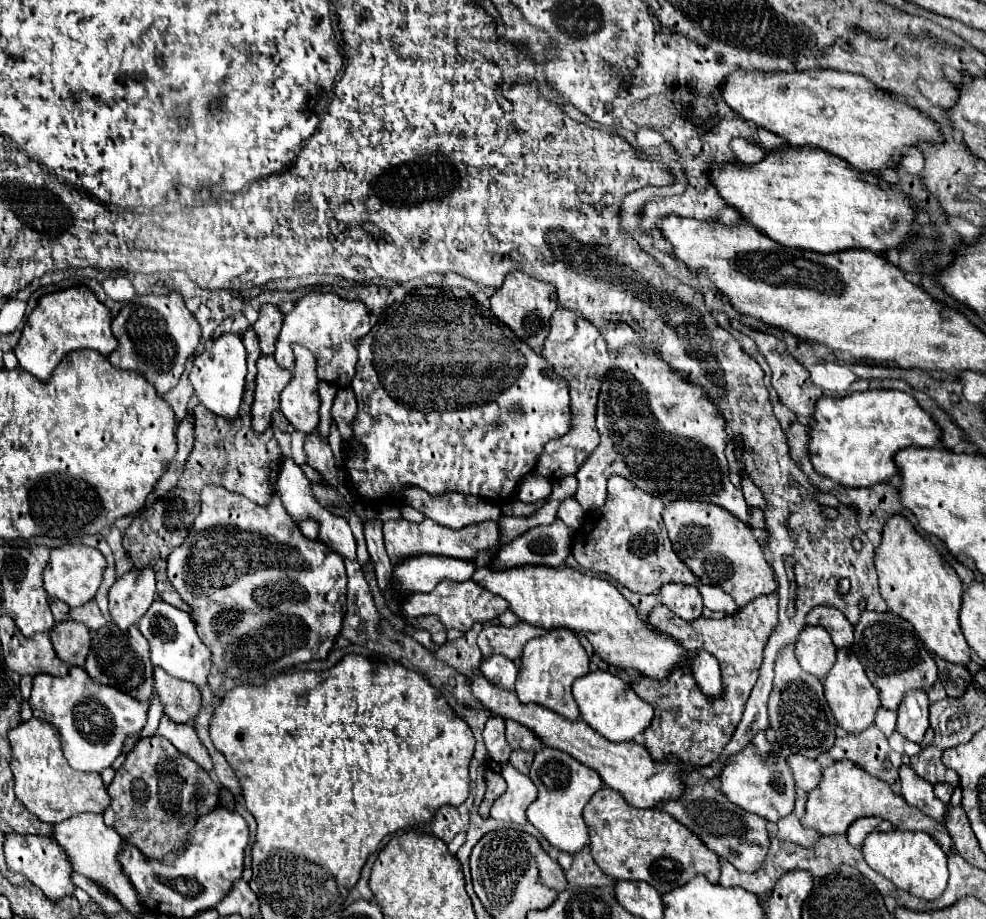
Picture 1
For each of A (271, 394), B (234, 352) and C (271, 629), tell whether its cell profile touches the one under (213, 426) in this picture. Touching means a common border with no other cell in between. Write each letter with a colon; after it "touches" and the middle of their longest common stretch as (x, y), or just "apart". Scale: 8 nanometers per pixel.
A: touches (252, 401)
B: touches (242, 393)
C: touches (237, 493)

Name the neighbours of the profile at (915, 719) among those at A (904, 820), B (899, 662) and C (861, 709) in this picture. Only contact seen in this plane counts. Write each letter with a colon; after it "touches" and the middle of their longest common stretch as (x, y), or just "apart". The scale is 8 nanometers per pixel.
A: apart
B: touches (908, 691)
C: apart

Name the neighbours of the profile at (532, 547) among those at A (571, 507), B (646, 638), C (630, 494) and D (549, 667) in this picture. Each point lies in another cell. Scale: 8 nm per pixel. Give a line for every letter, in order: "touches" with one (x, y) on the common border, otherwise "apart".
A: touches (565, 524)
B: touches (524, 565)
C: touches (570, 542)
D: apart

